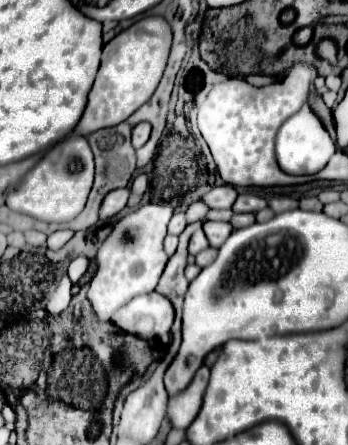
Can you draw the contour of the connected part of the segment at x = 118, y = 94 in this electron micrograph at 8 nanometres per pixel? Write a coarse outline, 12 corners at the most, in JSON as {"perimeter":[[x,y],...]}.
{"perimeter":[[147,16],[105,48],[69,136],[127,120],[155,92],[171,26]]}

